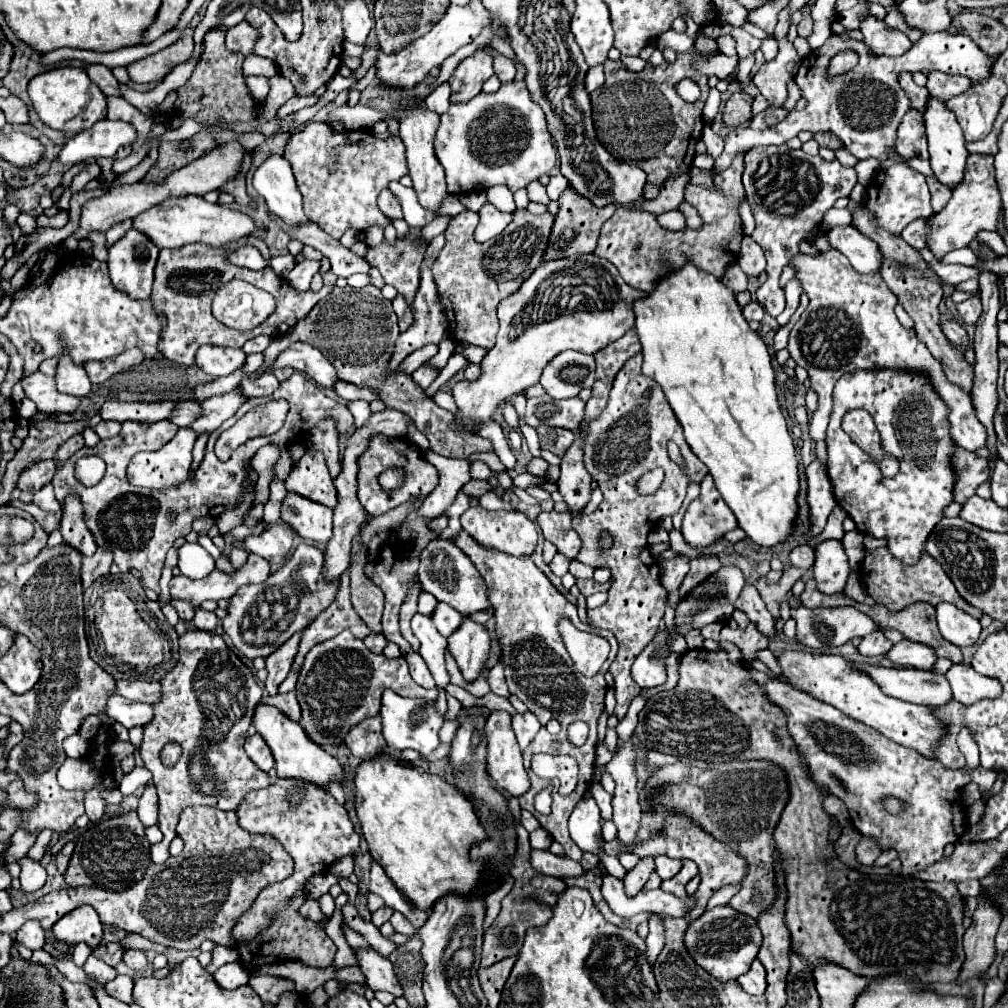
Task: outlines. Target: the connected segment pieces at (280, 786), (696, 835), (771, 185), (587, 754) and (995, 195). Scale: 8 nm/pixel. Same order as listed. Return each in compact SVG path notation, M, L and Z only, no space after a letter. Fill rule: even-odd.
M278 779L266 789L250 791L236 813L240 817L240 825L246 831L274 835L294 859L294 873L282 883L272 883L270 887L266 887L254 901L252 909L242 915L242 921L238 921L238 925L234 927L236 939L254 939L258 931L270 925L270 915L286 907L294 891L304 889L310 875L326 871L334 861L342 859L348 853L354 853L360 845L360 837L354 831L346 809L338 805L330 793L322 791L320 787L310 787L310 783L298 783L298 779Z
M666 815L662 833L652 835L644 843L632 845L632 853L638 855L640 859L664 853L664 855L676 857L676 859L692 859L698 865L700 875L702 875L702 883L700 883L696 895L702 895L702 907L698 907L698 911L692 911L686 917L688 921L694 921L696 917L702 915L702 911L706 909L708 897L712 897L716 889L720 889L724 885L730 885L730 883L740 883L744 879L744 875L748 873L748 861L742 855L738 855L736 851L732 851L726 843L714 839L710 833L702 831L702 827L696 821L690 821L686 815Z
M786 145L754 147L746 153L742 181L746 187L746 199L756 219L752 239L764 249L768 261L768 279L756 289L756 301L772 317L778 317L786 307L784 291L780 289L782 269L798 253L798 243L820 225L824 211L828 211L838 197L850 195L856 185L856 171L852 167L842 167L838 161L826 161L820 155L812 157L800 149L792 151ZM802 163L808 163L808 167L804 173L798 173L796 169L802 167ZM792 171L798 173L796 181L792 181Z
M460 531L456 545L470 557L470 561L476 565L476 569L480 571L480 575L484 577L484 581L488 585L488 595L490 595L490 603L494 607L494 617L496 617L496 637L502 647L502 663L504 663L508 691L512 695L516 695L528 707L528 711L532 711L538 717L538 721L542 723L542 729L550 719L558 719L560 727L562 727L560 733L554 737L548 731L540 731L534 737L534 741L522 751L524 767L528 771L531 787L526 795L520 797L520 807L536 815L540 825L554 837L554 841L558 841L566 849L566 855L570 859L580 861L582 851L568 835L568 817L574 811L576 803L584 797L586 789L592 785L594 757L596 757L596 725L598 725L598 719L604 711L604 695L606 695L604 675L609 671L609 667L616 657L618 642L613 633L608 630L586 627L586 624L579 619L576 607L572 603L568 603L560 591L554 589L554 585L532 563L532 559L510 559L510 555L498 555L496 551L486 551L486 547L478 547L478 543L474 543L474 539L470 539L470 535L466 535L466 531ZM562 617L568 617L574 623L578 623L579 630L589 631L609 642L610 653L595 677L588 679L582 673L576 673L576 667L566 651L566 645L564 645L560 633L558 633L557 624ZM572 721L584 721L590 727L588 741L582 747L572 747L570 743L566 743L566 731ZM552 741L560 743L556 753L570 755L578 761L580 781L578 781L578 787L574 789L574 793L568 797L560 795L555 784L551 792L552 813L540 815L534 809L534 795L538 791L542 791L548 781L541 779L530 769L530 757L536 753L554 753Z
M968 155L966 179L958 191L952 193L950 201L940 213L934 213L928 219L928 239L926 247L940 261L946 253L954 249L968 247L968 243L978 235L978 231L994 231L1000 217L1000 193L994 177L994 157L992 155Z

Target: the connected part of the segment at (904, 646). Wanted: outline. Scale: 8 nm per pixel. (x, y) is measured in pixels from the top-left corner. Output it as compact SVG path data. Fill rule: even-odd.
M902 639L896 643L886 657L894 667L914 667L914 669L930 669L936 661L934 651L930 647L922 647L920 643L910 643L908 639Z

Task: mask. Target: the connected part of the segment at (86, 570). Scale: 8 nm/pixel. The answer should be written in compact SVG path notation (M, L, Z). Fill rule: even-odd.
M98 549L92 557L84 557L82 559L82 567L80 567L80 577L82 577L82 587L88 589L98 577L106 575L112 563L112 555L110 551L102 551Z

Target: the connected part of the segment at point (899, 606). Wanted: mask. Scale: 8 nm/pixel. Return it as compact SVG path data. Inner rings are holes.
M886 547L866 551L864 563L862 563L862 579L864 579L866 591L870 593L870 597L876 603L884 605L888 611L902 611L902 609L910 607L912 603L930 603L932 607L936 607L938 603L946 601L946 603L954 603L958 609L962 609L964 613L968 613L976 619L982 617L982 611L978 611L976 607L970 607L958 595L950 577L928 553L922 555L920 563L916 563L914 567L902 567L902 563L896 563L896 559L890 559L890 551L886 551Z

